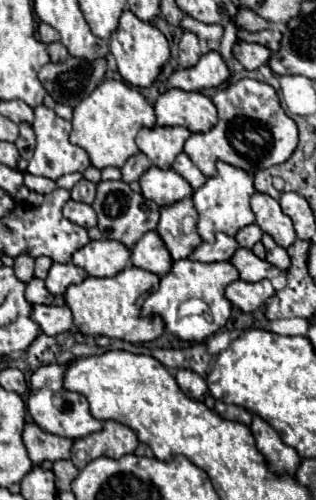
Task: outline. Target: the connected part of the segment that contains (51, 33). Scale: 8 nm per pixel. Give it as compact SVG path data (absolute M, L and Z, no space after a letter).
M40 23L38 33L40 33L40 39L42 39L46 45L48 45L48 43L52 43L52 41L58 41L58 39L60 39L60 37L58 37L58 31L56 31L54 27L46 25L46 23Z

